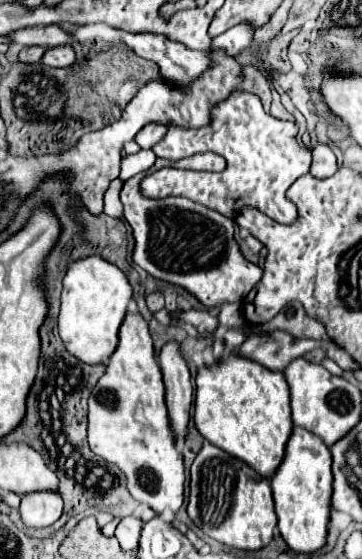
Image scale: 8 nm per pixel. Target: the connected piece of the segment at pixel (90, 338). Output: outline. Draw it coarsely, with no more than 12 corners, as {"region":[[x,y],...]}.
{"region":[[102,257],[70,265],[58,329],[86,365],[118,345],[132,287]]}

